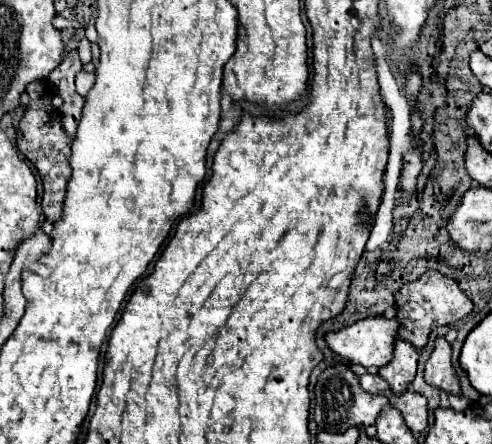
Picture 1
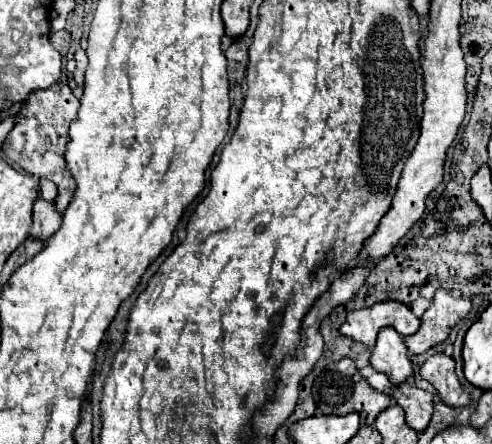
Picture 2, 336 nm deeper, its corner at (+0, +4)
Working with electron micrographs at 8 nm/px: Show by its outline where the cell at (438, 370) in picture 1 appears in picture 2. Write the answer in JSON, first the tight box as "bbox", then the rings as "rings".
{"bbox":[420,352,470,406],"rings":[[[438,352],[430,356],[422,366],[420,366],[420,376],[428,380],[448,406],[468,406],[470,404],[470,394],[462,390],[458,376],[454,372],[454,360],[446,356],[444,352]]]}

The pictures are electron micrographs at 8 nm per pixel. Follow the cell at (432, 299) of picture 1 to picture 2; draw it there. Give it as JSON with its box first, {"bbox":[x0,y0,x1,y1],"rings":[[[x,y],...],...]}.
{"bbox":[406,290,472,354],"rings":[[[436,290],[430,308],[420,318],[420,330],[406,340],[406,346],[412,354],[422,354],[434,344],[440,344],[448,338],[450,330],[462,320],[472,308],[468,298],[454,298],[450,290]]]}

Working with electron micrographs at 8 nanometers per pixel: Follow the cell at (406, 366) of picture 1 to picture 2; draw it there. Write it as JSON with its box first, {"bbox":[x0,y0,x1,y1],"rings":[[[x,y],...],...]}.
{"bbox":[370,328,412,384],"rings":[[[382,328],[378,332],[370,364],[374,370],[388,374],[392,384],[402,384],[406,382],[406,378],[412,376],[410,352],[404,344],[404,338],[396,334],[392,328]]]}

